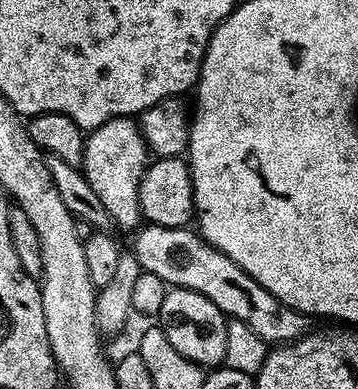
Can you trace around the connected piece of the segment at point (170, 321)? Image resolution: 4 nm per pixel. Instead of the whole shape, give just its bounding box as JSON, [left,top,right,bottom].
[158,287,228,369]

